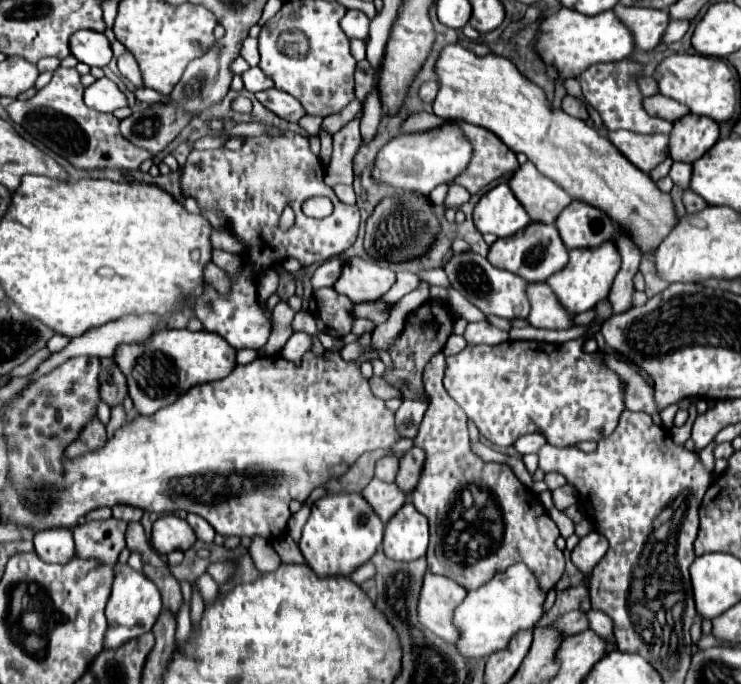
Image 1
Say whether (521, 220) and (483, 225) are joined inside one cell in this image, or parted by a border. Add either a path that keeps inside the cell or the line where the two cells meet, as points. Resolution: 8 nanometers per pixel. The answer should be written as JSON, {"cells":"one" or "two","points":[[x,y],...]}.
{"cells":"one","points":[[517,212]]}

